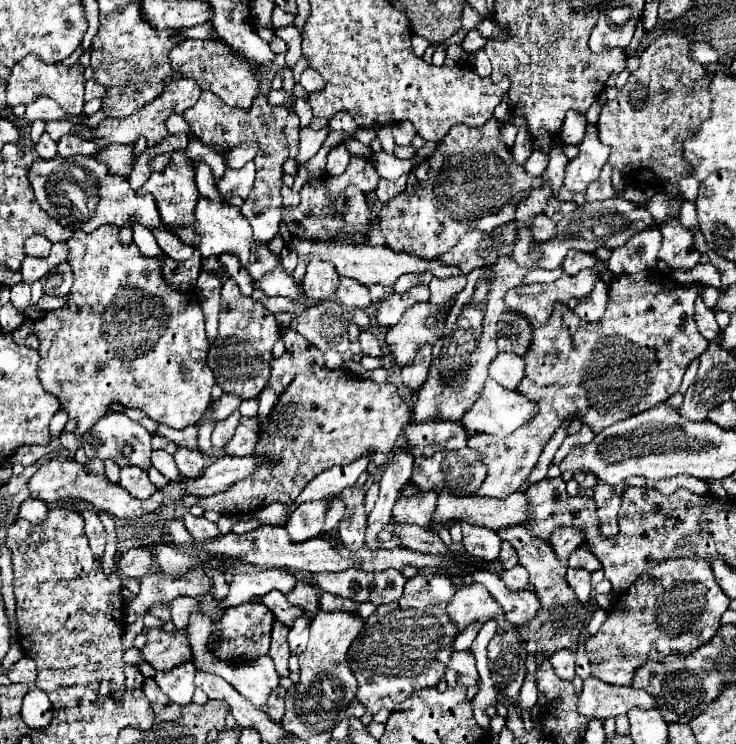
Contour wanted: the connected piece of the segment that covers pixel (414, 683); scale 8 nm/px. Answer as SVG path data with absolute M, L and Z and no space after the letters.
M418 574L404 584L404 594L396 602L380 604L376 612L372 612L362 626L362 632L352 642L348 650L348 666L358 680L356 700L366 706L370 714L376 714L380 708L390 712L400 710L402 702L408 700L414 692L424 688L434 688L446 672L446 666L452 656L452 644L458 636L458 626L450 620L446 606L456 592L456 584L448 574Z

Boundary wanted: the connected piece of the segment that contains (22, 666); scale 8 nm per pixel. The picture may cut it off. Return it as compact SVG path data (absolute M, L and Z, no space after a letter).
M24 656L14 666L10 666L6 676L10 678L10 682L24 682L26 686L32 688L34 686L34 678L36 678L36 664L28 656Z

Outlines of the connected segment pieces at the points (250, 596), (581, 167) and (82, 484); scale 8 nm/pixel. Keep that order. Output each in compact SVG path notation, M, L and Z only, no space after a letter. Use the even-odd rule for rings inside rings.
M266 568L254 574L236 574L230 582L230 592L222 600L224 608L228 606L240 606L250 600L260 600L264 594L272 590L280 590L282 594L288 594L296 586L296 576L288 570L280 568Z
M588 126L584 142L578 148L580 148L578 158L570 160L566 166L564 188L568 188L570 192L584 192L588 184L598 178L610 154L610 148L598 140L596 126Z
M52 458L46 466L38 468L38 472L36 472L36 474L30 478L30 482L28 482L28 490L30 490L30 496L32 496L32 498L40 498L40 500L44 500L44 502L56 502L56 500L78 498L78 500L90 502L96 510L108 512L108 514L118 516L118 518L124 518L124 520L128 520L128 518L140 518L142 514L154 512L154 510L162 504L162 494L160 494L160 492L152 494L152 496L146 498L146 500L132 498L132 496L126 494L126 490L122 490L118 484L110 484L104 476L88 474L82 464L76 464L76 462L70 462L70 460L64 460L64 458Z

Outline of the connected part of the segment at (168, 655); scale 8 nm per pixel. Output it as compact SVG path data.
M158 628L150 630L148 642L140 652L142 658L156 670L170 670L180 662L192 660L192 646L186 630L174 630L174 632L164 632Z

